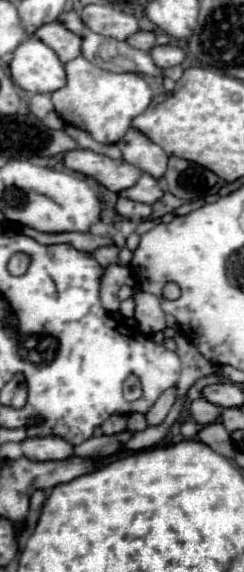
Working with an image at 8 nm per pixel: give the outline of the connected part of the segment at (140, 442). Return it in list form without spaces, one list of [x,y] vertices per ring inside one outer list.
[[[174,404],[172,412],[170,412],[168,418],[164,420],[164,424],[146,428],[144,432],[136,432],[136,434],[128,440],[128,444],[126,444],[128,452],[140,452],[140,450],[146,450],[146,448],[152,448],[152,446],[160,444],[160,442],[168,436],[168,432],[170,432],[172,424],[176,422],[176,418],[180,416],[180,410],[182,410],[182,406],[180,406],[180,404]]]

